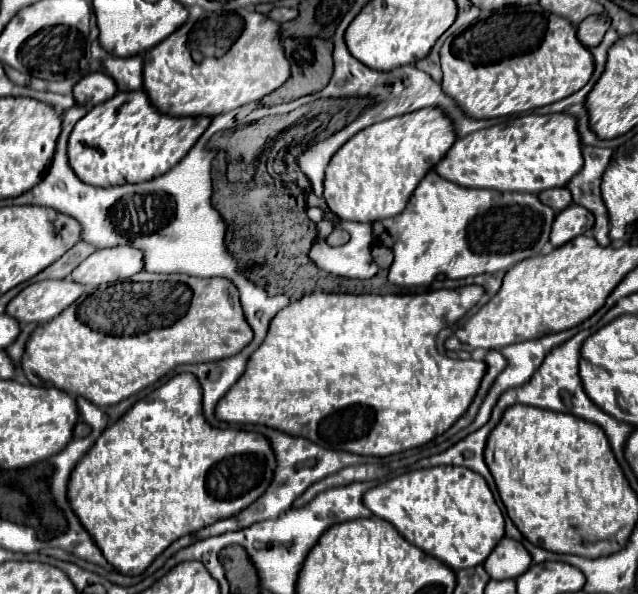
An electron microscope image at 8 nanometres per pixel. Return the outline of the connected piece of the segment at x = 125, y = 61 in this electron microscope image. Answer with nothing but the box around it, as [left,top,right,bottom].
[101,56,143,92]

